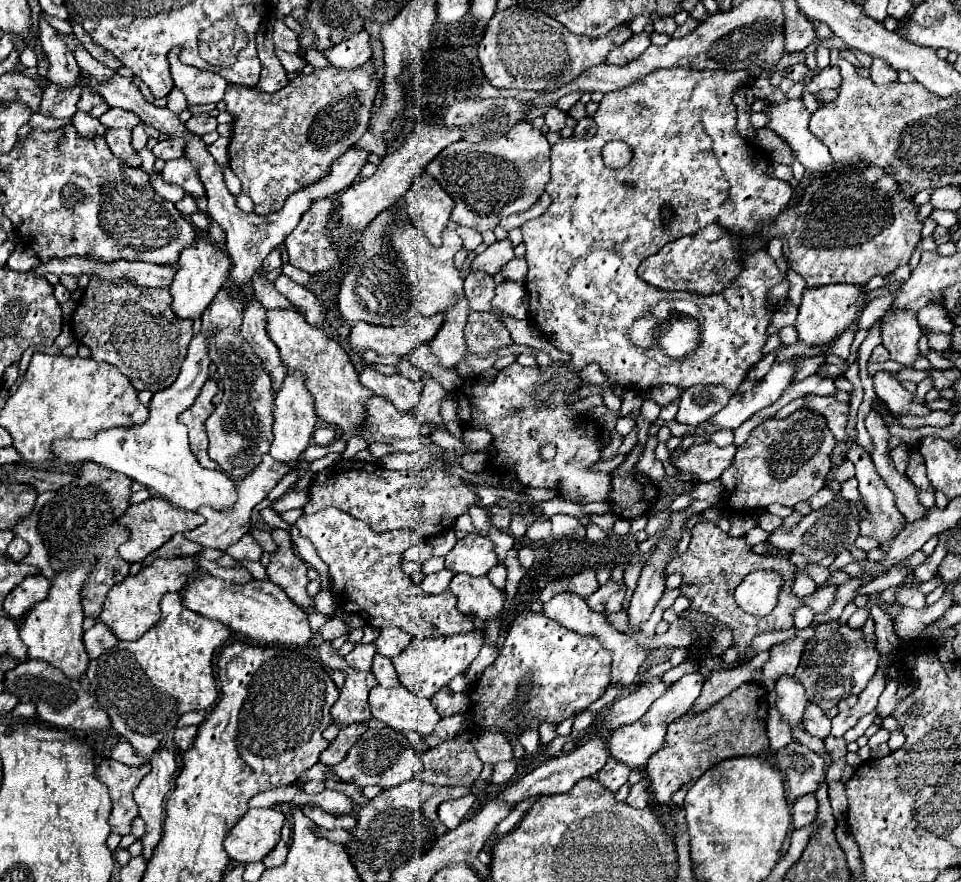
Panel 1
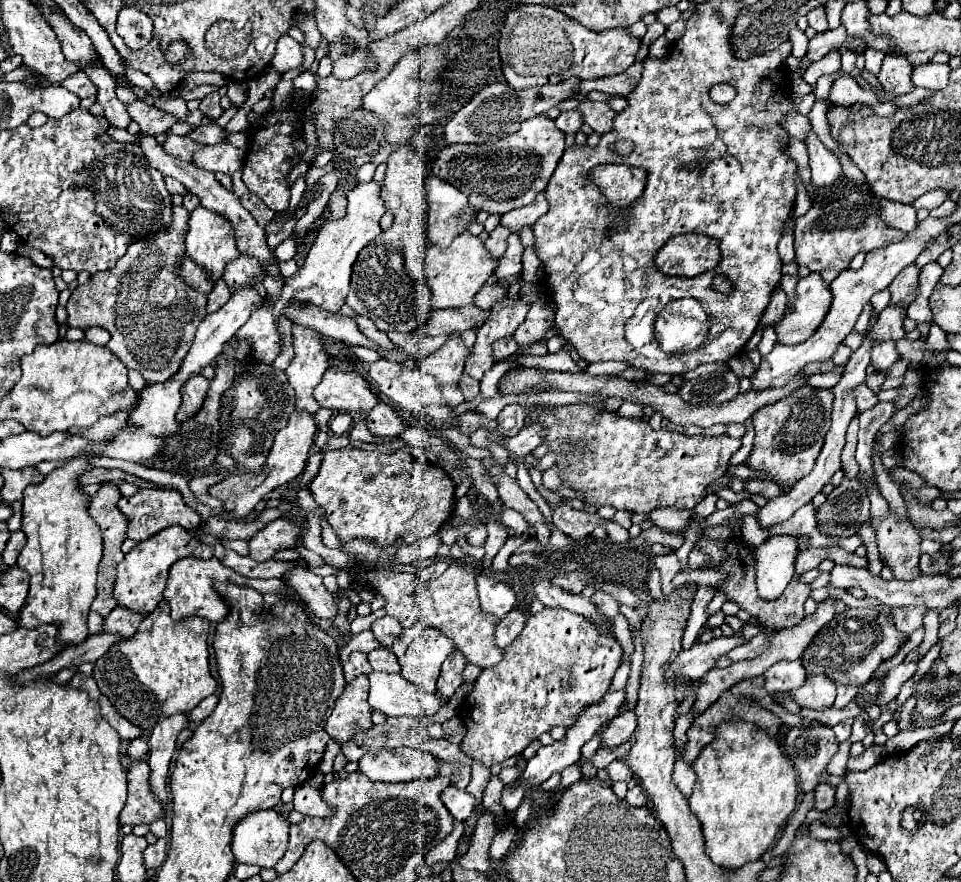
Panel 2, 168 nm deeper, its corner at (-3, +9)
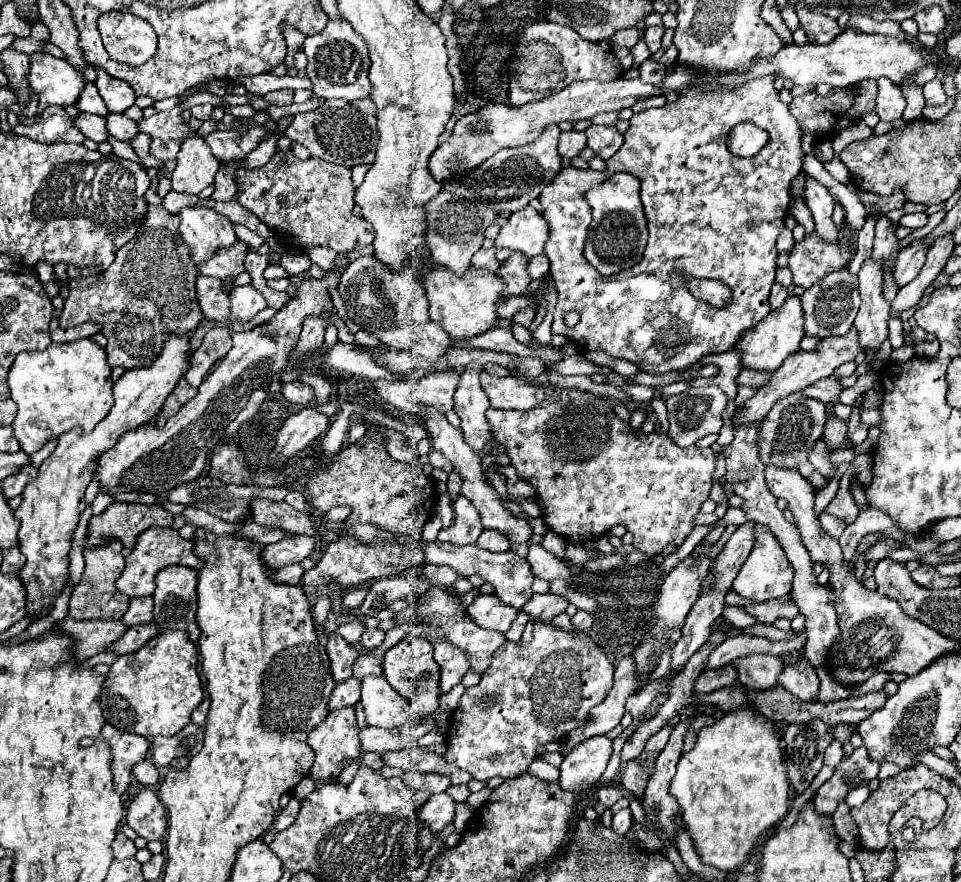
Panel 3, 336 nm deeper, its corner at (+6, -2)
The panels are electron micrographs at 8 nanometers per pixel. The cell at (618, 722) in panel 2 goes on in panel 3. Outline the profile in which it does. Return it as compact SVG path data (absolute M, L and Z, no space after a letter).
M598 735L598 737L590 737L582 741L576 749L570 751L570 757L564 757L560 765L560 779L558 779L560 787L572 793L582 793L584 789L590 789L602 777L610 761L610 755L612 755L612 739L608 739L606 735Z

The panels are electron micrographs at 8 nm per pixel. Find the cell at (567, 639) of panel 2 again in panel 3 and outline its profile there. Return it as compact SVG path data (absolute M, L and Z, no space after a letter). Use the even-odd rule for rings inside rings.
M534 621L532 641L528 645L506 641L502 647L498 647L490 669L482 673L480 683L466 689L462 695L448 727L448 751L444 759L468 771L478 781L488 781L494 775L506 779L526 773L530 761L536 757L536 747L548 741L558 741L570 729L582 725L582 721L586 721L586 713L604 701L612 685L612 675L614 665L606 659L606 653L588 633L566 631L546 621ZM486 697L490 697L492 703L486 703Z

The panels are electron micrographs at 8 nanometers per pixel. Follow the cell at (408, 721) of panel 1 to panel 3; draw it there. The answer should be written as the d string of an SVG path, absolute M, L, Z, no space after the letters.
M384 677L362 679L362 707L368 725L376 727L400 727L404 723L416 723L418 715L410 709L406 697L390 687Z

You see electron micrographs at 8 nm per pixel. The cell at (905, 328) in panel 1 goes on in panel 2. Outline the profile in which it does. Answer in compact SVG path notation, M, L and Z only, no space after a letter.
M915 264L903 268L899 272L899 276L891 282L889 290L891 290L891 304L897 304L905 298L909 298L917 286L917 280L919 280L919 268Z

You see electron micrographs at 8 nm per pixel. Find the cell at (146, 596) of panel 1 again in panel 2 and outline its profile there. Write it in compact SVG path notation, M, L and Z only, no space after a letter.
M167 526L159 534L139 542L117 566L117 582L115 582L115 600L131 608L135 612L149 614L157 608L157 604L163 600L163 590L167 586L167 572L171 564L183 556L197 556L197 558L211 558L213 548L199 542L197 538L191 536L189 530L183 530L181 526Z

